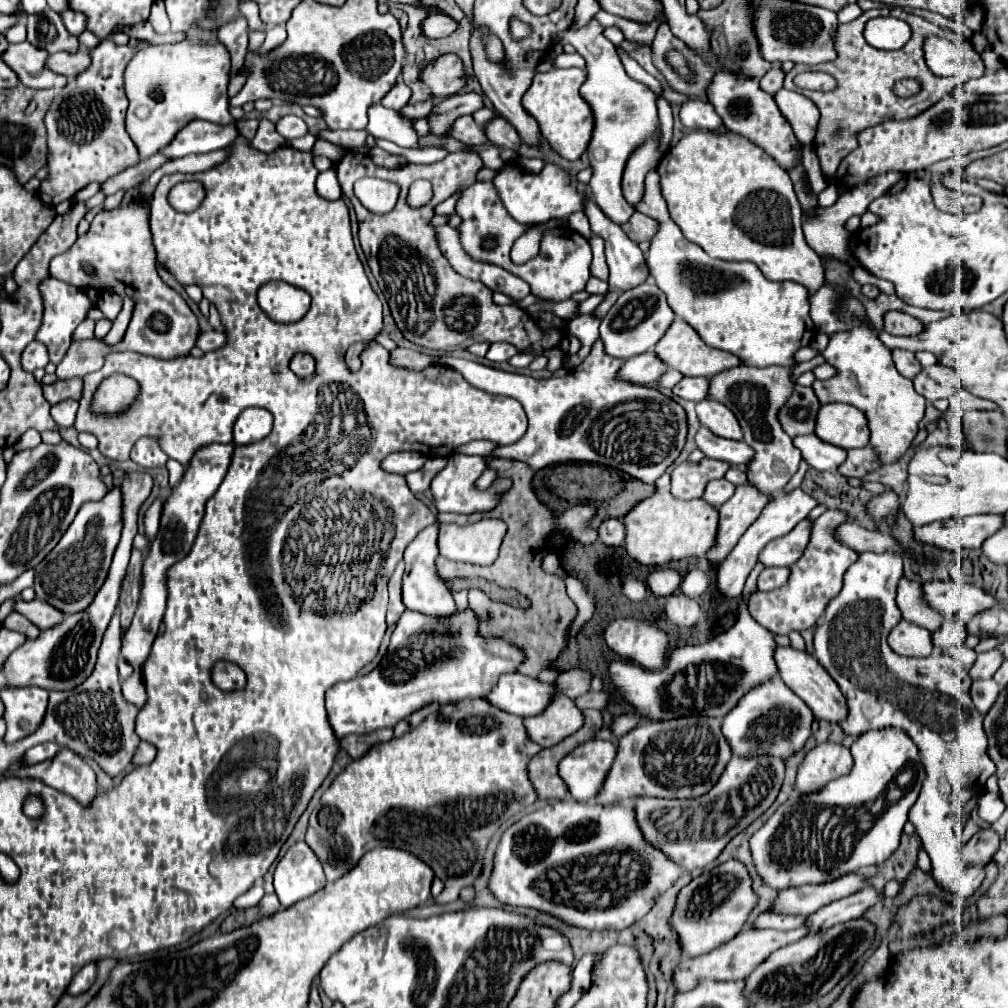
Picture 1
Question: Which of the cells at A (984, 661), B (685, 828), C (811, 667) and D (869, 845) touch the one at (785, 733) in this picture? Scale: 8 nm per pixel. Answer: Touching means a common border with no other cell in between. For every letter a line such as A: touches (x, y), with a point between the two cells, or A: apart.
A: apart
B: touches (760, 754)
C: touches (797, 695)
D: apart

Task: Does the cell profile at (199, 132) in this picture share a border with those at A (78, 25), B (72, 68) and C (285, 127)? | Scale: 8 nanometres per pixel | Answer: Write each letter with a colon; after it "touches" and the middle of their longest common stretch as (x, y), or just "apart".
A: apart
B: apart
C: apart

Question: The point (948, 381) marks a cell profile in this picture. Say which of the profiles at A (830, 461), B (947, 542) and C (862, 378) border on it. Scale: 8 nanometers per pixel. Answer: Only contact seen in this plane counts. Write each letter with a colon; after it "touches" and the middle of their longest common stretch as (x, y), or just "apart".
A: apart
B: apart
C: touches (917, 392)

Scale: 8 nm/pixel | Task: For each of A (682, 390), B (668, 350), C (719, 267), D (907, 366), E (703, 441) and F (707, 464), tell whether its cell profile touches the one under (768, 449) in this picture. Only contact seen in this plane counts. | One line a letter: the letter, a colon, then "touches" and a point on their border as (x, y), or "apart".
A: touches (708, 389)
B: touches (723, 370)
C: touches (766, 366)
D: apart
E: touches (752, 448)
F: apart

